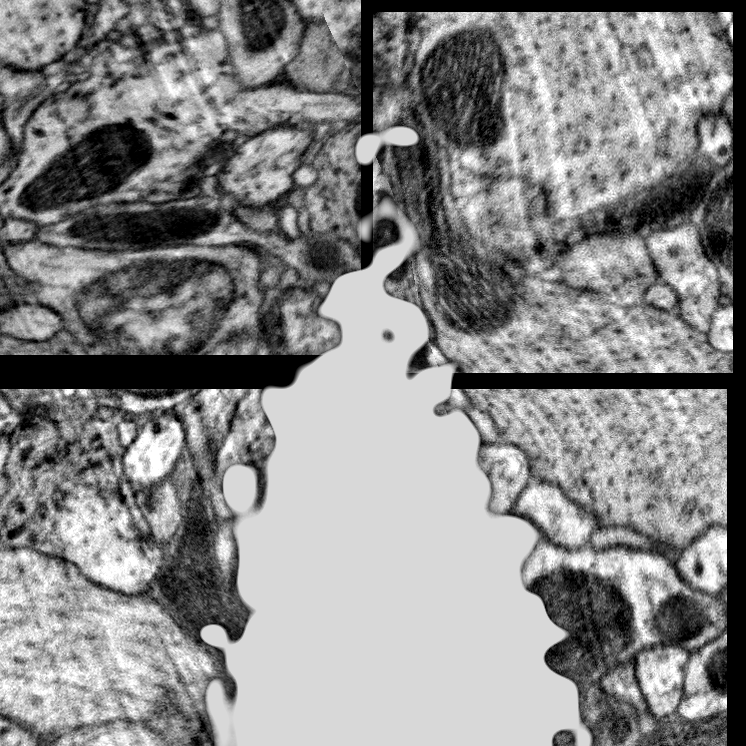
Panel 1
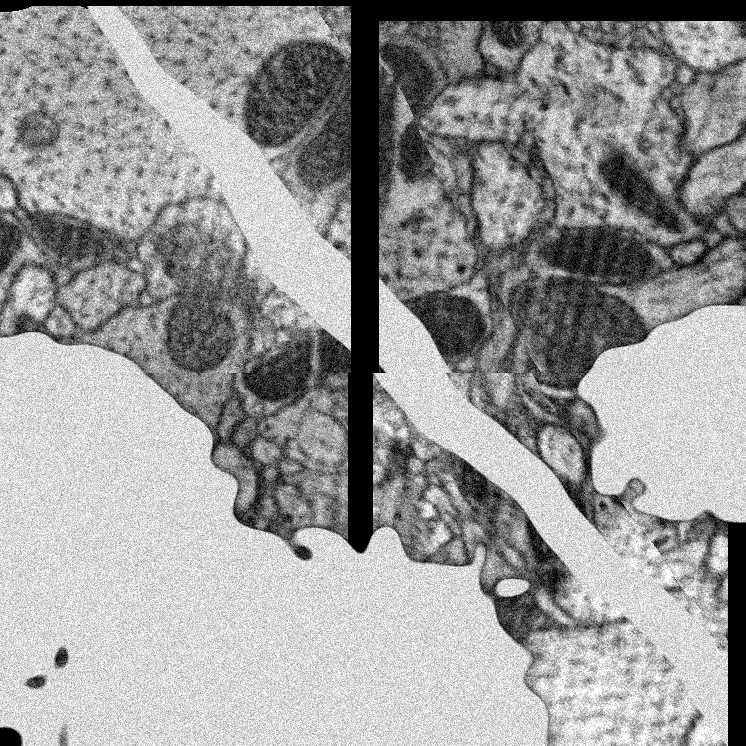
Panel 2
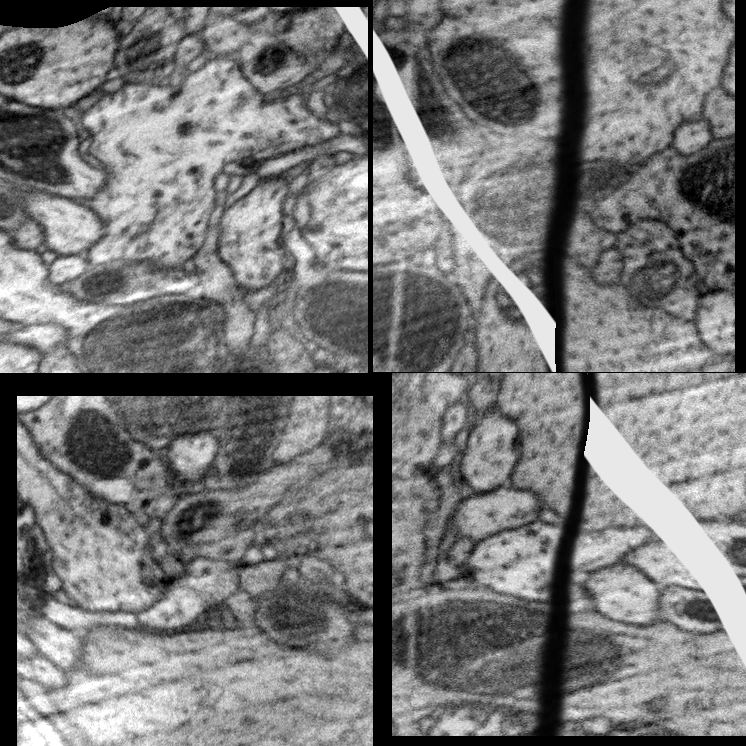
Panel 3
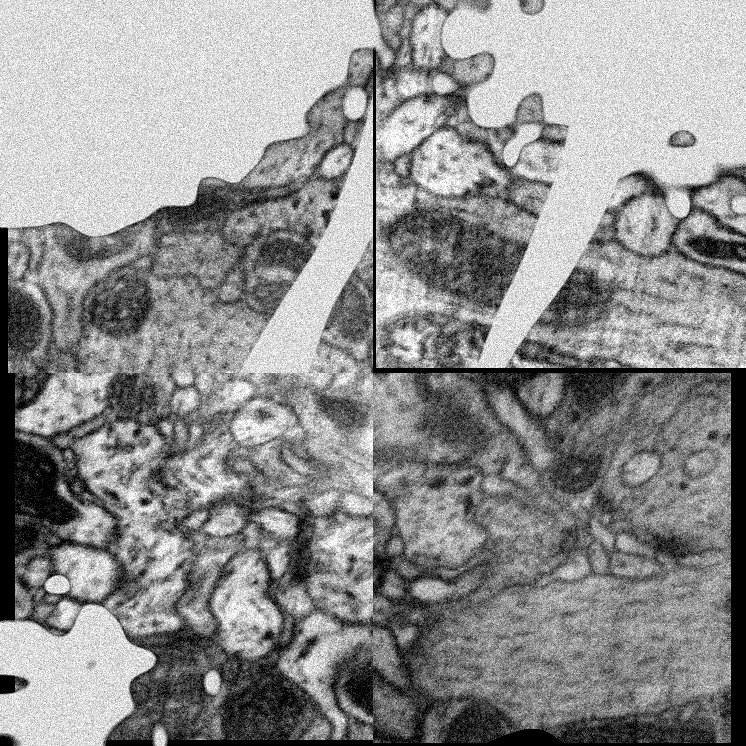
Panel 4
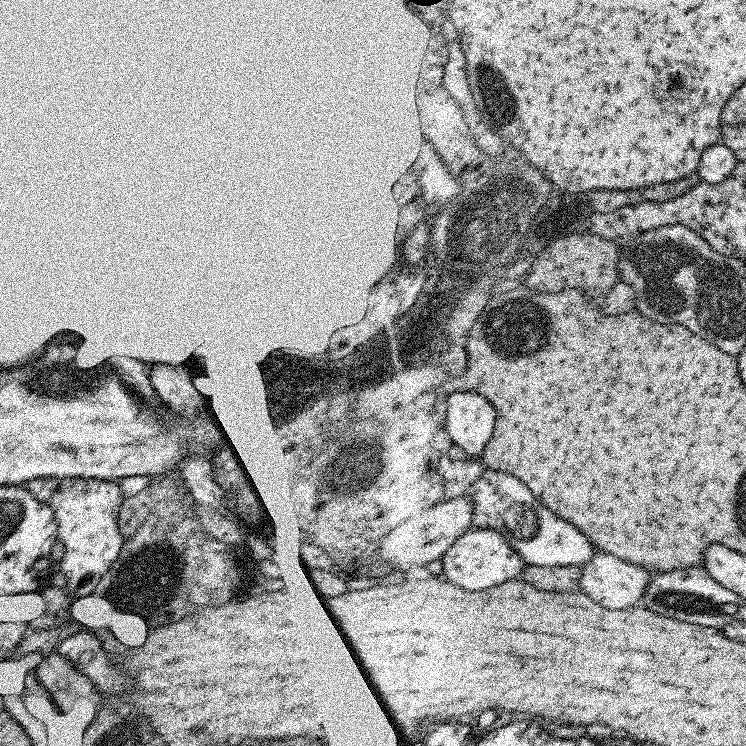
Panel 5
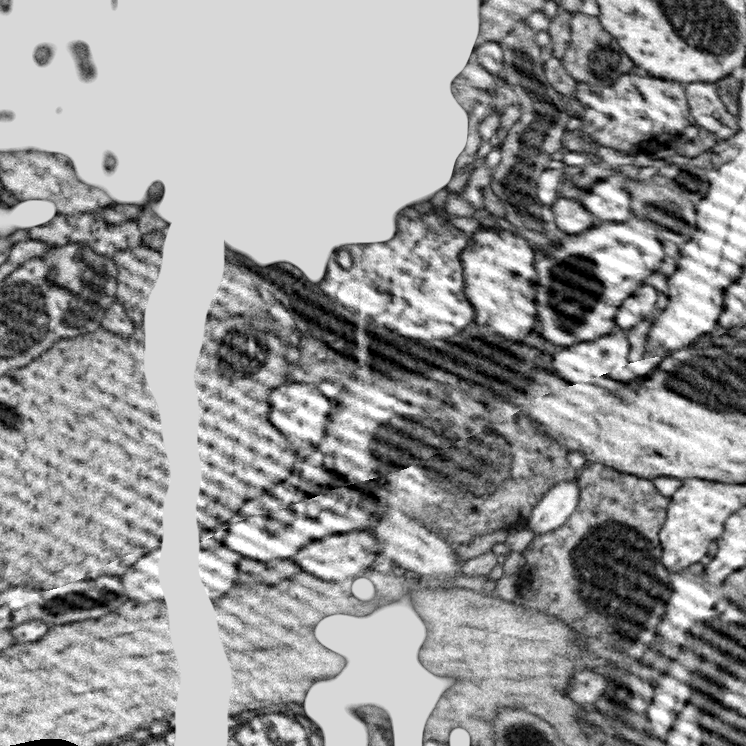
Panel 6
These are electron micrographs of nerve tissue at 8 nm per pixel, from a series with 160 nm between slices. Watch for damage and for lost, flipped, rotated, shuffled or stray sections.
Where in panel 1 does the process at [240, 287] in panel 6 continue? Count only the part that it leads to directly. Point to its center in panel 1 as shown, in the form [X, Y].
[617, 266]

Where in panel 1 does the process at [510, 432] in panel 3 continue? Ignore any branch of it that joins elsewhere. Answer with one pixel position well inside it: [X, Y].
[495, 474]

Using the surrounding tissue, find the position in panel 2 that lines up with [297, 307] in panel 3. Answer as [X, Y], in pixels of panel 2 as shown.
[479, 325]

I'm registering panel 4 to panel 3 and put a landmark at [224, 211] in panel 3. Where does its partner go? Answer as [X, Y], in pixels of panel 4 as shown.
[214, 560]

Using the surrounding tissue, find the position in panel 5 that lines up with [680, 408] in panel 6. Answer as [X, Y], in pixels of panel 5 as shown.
[116, 408]

